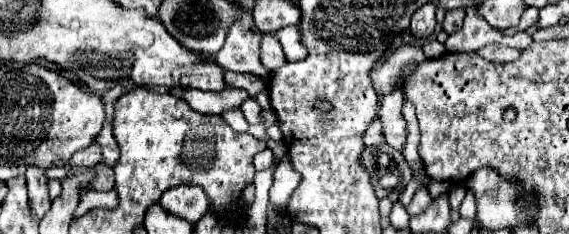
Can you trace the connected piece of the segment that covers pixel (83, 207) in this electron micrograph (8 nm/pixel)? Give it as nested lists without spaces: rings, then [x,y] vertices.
[[[86,190],[80,194],[80,202],[78,202],[78,208],[74,210],[74,218],[80,218],[92,208],[114,208],[116,204],[118,204],[118,198],[114,190],[108,190],[108,192]]]

